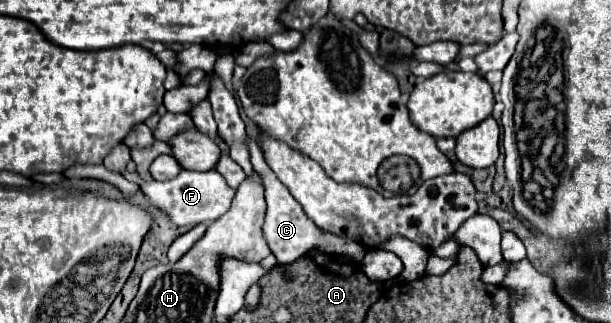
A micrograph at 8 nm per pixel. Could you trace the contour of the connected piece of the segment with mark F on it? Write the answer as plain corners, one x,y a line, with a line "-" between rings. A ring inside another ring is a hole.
124,171
122,173
128,181
134,181
142,187
144,195
148,197
150,205
158,207
160,211
164,211
170,221
174,225
188,225
188,227
194,227
198,223
212,223
216,221
218,217
222,217
228,209
230,209
230,203
232,203
232,197
234,197
234,189
228,187
226,179
218,173
218,171
204,171
204,173
198,173
198,171
182,171
174,181
164,181
164,183
158,183
158,181
152,181
152,183
144,183
138,173
128,173

